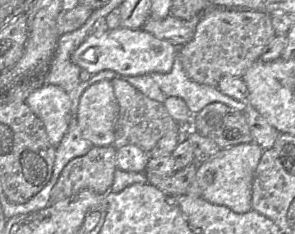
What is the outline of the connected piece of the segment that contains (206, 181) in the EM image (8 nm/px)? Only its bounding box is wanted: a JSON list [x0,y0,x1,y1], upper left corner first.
[196,142,264,214]

